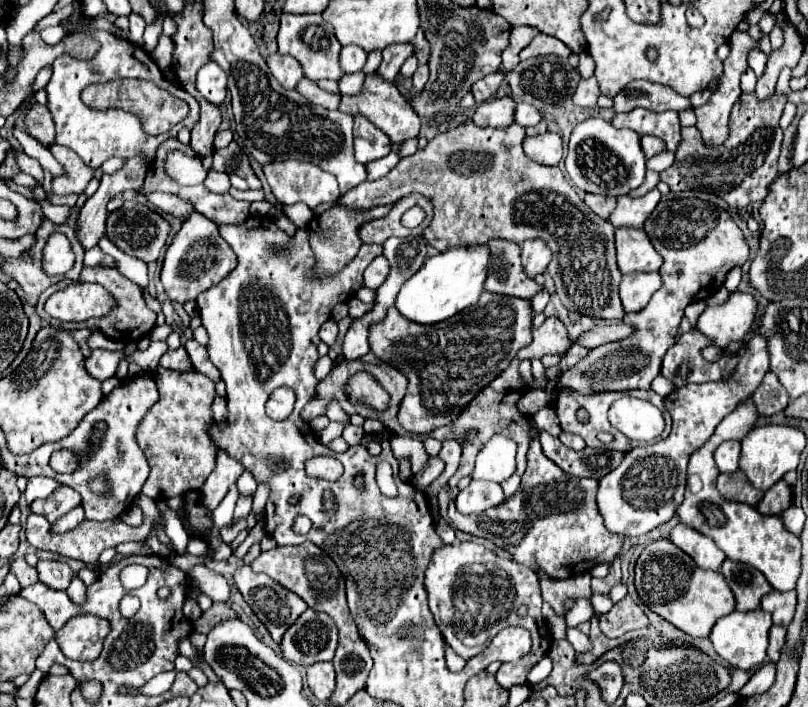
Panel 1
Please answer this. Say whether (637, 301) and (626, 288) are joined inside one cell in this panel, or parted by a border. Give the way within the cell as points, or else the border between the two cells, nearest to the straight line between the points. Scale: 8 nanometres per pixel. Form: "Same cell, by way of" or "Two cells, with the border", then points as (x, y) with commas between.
Same cell, by way of (629, 297)

